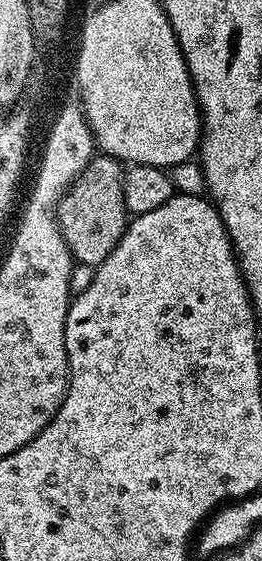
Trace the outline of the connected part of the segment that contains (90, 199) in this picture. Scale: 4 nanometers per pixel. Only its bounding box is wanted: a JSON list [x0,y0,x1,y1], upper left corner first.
[57,153,129,268]

